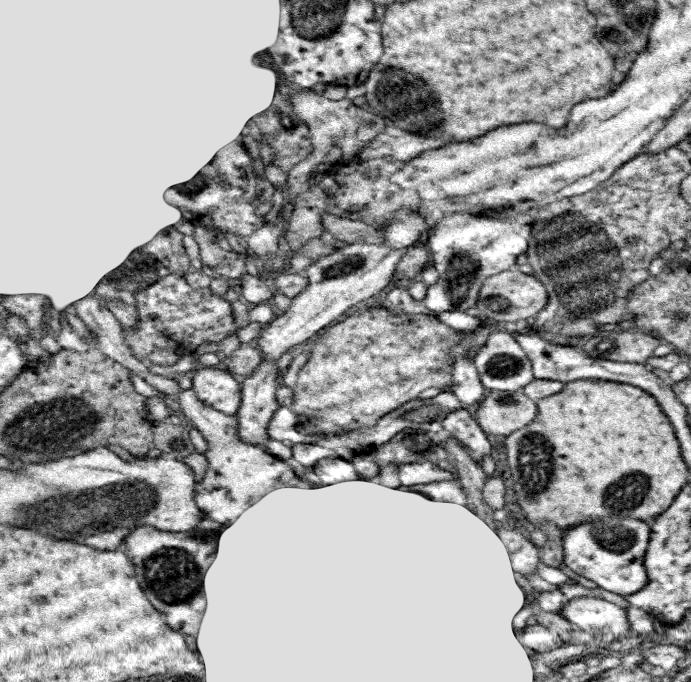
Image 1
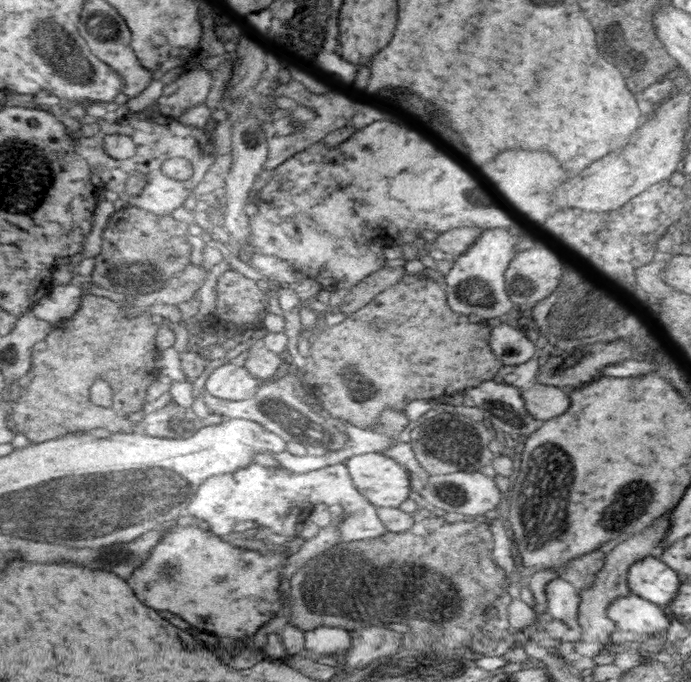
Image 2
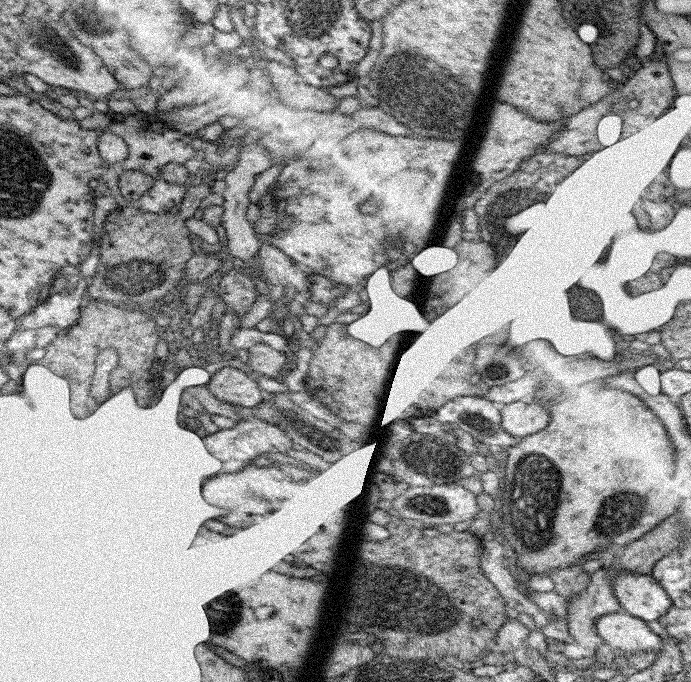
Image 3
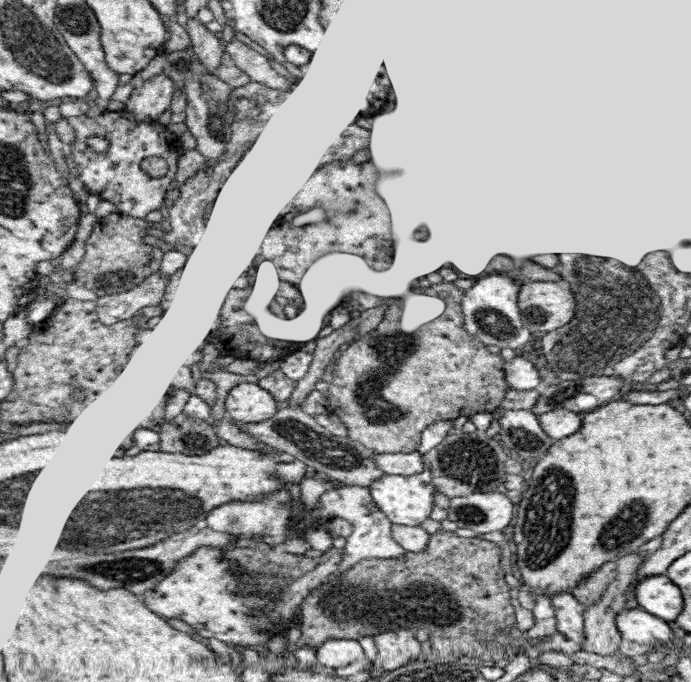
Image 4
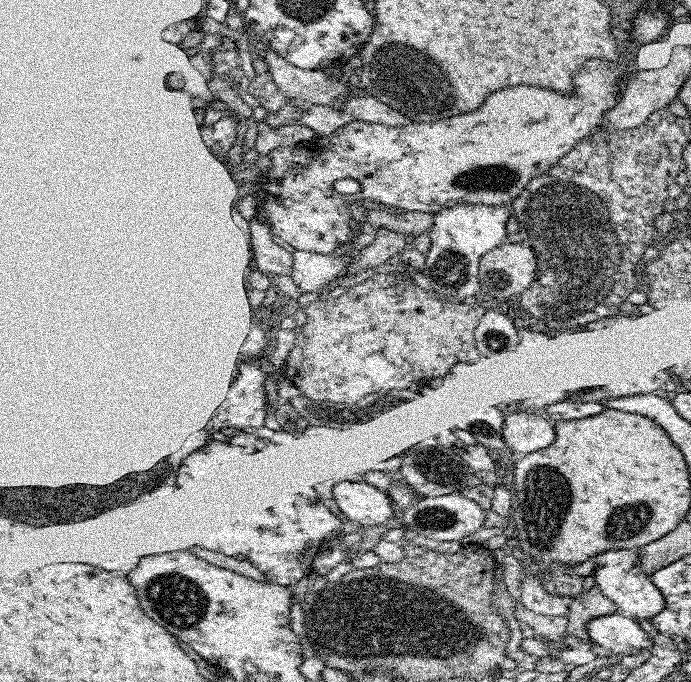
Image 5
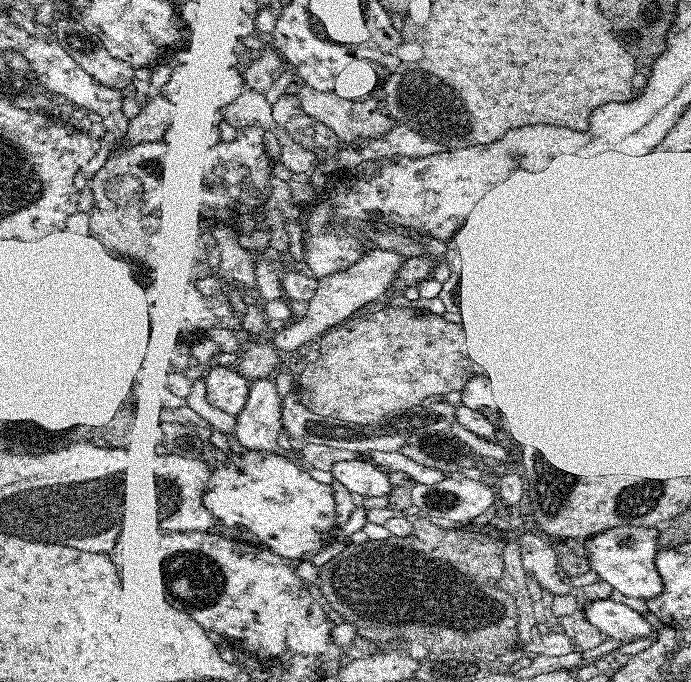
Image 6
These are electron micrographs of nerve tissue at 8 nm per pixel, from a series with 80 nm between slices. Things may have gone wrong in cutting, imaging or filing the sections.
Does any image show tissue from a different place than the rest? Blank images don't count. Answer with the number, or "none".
none

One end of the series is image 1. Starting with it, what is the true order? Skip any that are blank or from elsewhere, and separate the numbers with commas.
1, 6, 5, 3, 2, 4

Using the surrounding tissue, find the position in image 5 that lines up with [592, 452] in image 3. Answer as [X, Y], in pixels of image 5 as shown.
[601, 471]

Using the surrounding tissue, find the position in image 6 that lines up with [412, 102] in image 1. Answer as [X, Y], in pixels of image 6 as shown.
[431, 104]

